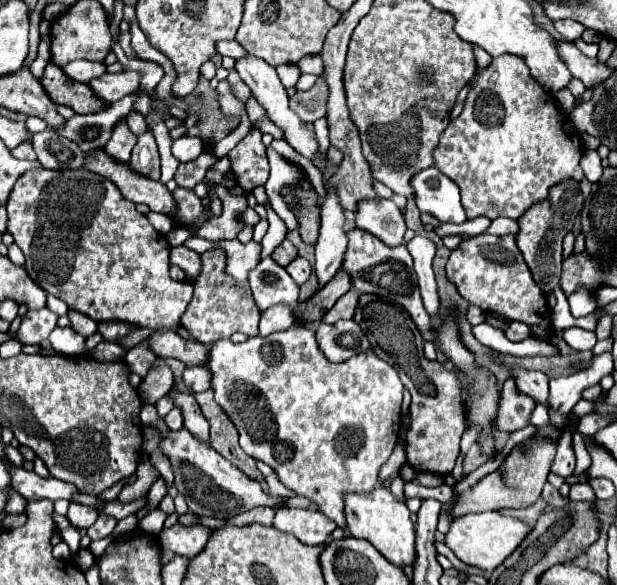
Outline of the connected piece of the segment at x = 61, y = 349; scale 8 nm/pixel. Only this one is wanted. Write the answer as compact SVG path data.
M55 327L49 335L49 341L51 341L53 349L61 355L77 357L83 353L85 339L73 327Z

